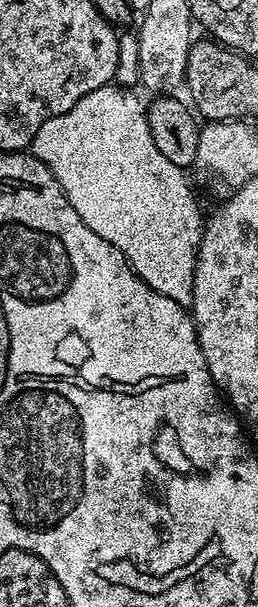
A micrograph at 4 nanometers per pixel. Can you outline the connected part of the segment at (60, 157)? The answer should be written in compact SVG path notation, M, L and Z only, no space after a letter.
M117 83L111 84L109 88L92 91L87 97L81 97L71 109L64 111L64 115L56 115L52 119L48 119L48 123L44 123L44 127L40 127L40 131L36 131L28 149L33 157L40 159L40 163L44 163L44 167L48 167L48 171L52 171L56 183L60 183L62 193L68 199L68 203L72 203L76 215L80 215L80 219L84 219L86 226L92 231L96 231L96 235L100 235L100 239L108 239L108 243L112 243L112 247L116 247L116 251L120 251L124 255L124 259L128 259L128 263L134 268L136 275L140 275L140 279L144 279L144 283L148 283L148 287L152 287L152 291L160 291L160 295L168 295L168 299L176 299L176 303L189 306L198 248L202 238L204 213L198 210L198 201L194 198L189 183L186 182L187 174L180 167L176 167L176 163L171 163L157 149L155 141L152 140L152 131L148 127L146 105L134 92L133 88L123 87Z

